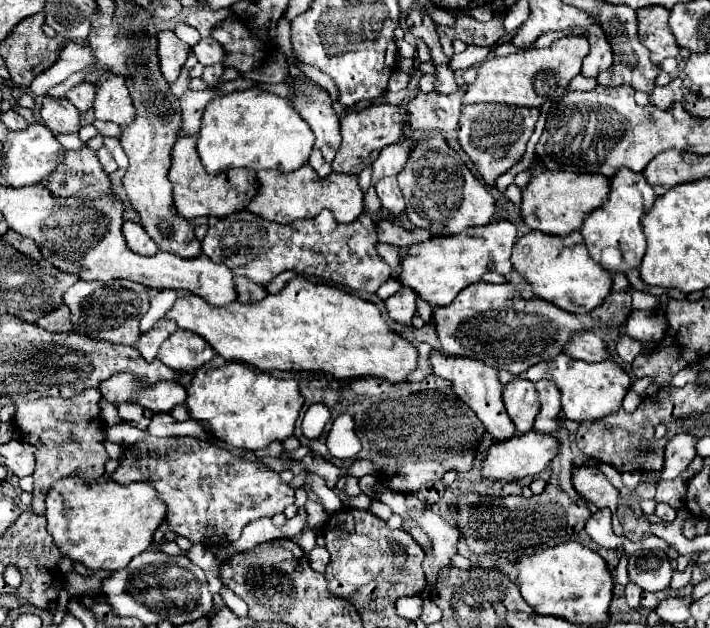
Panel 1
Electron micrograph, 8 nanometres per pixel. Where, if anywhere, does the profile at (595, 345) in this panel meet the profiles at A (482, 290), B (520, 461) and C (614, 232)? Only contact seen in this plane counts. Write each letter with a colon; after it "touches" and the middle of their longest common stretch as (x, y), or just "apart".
A: touches (571, 336)
B: apart
C: apart

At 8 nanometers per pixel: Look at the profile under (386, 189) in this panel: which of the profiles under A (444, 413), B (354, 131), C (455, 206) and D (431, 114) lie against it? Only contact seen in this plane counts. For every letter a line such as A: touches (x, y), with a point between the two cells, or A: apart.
A: apart
B: apart
C: touches (401, 192)
D: apart

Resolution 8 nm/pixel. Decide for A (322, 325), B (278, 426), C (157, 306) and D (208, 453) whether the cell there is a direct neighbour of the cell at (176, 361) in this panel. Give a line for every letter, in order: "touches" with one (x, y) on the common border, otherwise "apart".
A: touches (201, 336)
B: touches (200, 367)
C: apart
D: apart

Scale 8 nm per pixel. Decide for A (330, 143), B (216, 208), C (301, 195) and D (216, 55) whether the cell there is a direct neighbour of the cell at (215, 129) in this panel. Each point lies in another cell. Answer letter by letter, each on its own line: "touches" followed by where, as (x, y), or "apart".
A: touches (303, 120)
B: touches (221, 171)
C: touches (281, 169)
D: apart

